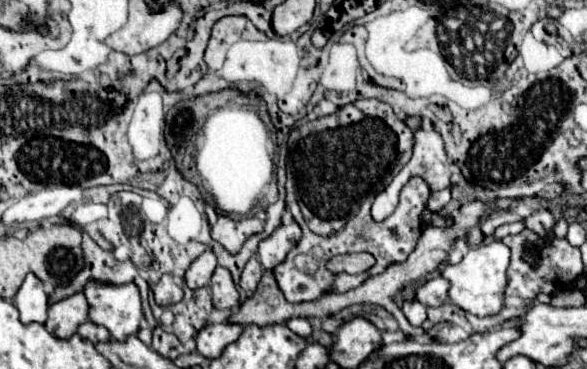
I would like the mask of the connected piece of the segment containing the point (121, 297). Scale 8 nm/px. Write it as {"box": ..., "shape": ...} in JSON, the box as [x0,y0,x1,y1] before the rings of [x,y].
{"box":[85,282,143,342],"shape":[[[89,282],[85,286],[85,298],[89,302],[89,320],[105,326],[113,340],[123,342],[127,336],[139,332],[143,310],[135,284],[109,286]]]}

